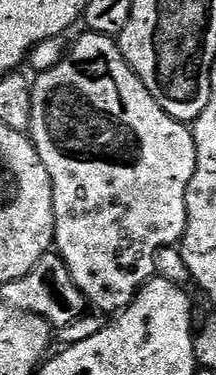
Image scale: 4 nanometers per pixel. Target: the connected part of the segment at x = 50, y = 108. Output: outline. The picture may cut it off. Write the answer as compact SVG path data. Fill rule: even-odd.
M83 31L75 42L66 46L59 62L49 71L38 74L31 87L31 127L29 130L31 141L35 145L37 155L41 155L41 163L45 163L45 171L49 171L49 179L53 183L53 215L55 216L54 252L59 254L69 267L69 275L73 275L73 283L85 295L88 306L92 310L100 309L107 315L115 315L127 308L127 304L134 299L139 289L156 276L155 253L162 251L166 245L178 246L183 239L183 232L187 226L187 208L185 195L189 187L189 179L193 179L193 171L197 171L197 147L195 134L184 122L173 119L149 95L145 83L127 65L123 53L119 49L116 38L106 37L100 33Z

